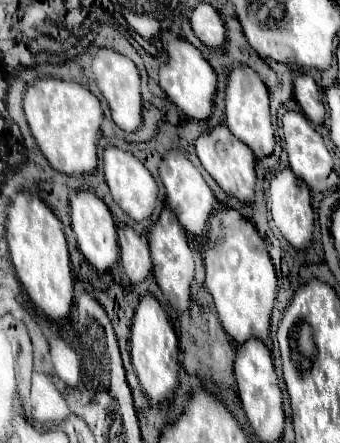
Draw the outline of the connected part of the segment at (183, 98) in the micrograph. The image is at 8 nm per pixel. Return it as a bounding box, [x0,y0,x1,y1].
[159,38,217,120]

